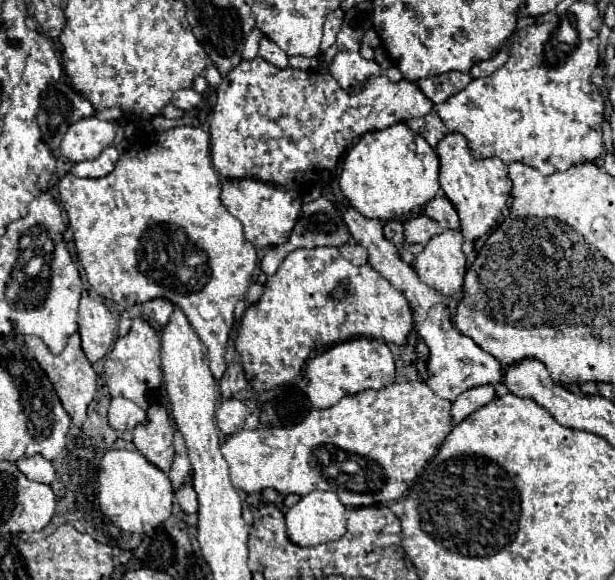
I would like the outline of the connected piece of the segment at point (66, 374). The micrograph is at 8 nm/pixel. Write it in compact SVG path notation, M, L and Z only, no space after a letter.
M26 336L26 338L18 338L22 344L26 344L32 352L32 356L38 360L38 364L42 366L42 370L46 372L46 376L50 378L60 402L62 402L62 408L68 412L68 416L72 418L72 424L74 426L80 426L82 420L86 418L86 410L88 410L88 404L92 402L94 394L97 393L97 374L94 371L92 364L84 358L82 354L82 348L80 348L80 338L78 336L72 336L64 348L62 354L58 356L52 356L48 350L42 350L42 340L40 338L34 338L34 336Z

